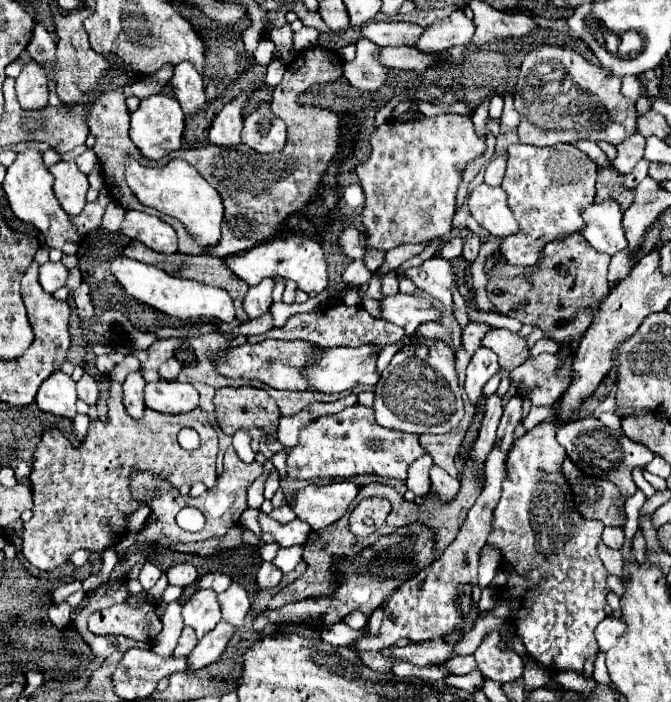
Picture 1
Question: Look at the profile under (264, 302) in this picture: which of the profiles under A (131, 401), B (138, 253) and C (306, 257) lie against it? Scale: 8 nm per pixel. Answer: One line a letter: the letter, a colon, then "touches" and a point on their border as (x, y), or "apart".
A: apart
B: touches (243, 306)
C: touches (261, 281)

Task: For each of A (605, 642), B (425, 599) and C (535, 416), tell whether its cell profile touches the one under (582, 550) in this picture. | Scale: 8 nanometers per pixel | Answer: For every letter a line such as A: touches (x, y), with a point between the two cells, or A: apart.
A: touches (595, 636)
B: touches (500, 492)
C: touches (539, 423)

